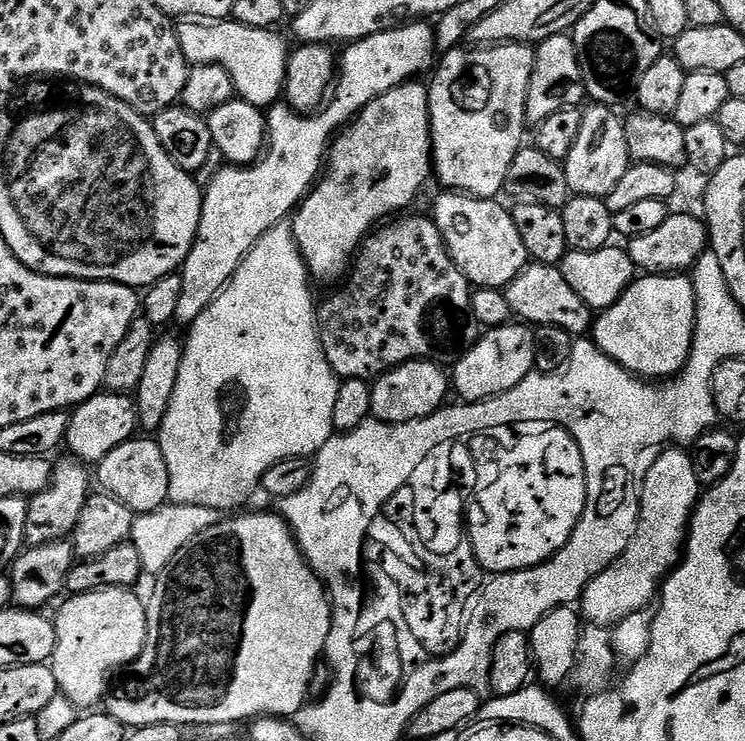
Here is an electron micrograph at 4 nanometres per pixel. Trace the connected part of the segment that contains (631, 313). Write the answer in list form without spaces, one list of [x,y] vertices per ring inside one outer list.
[[[644,274],[633,280],[632,285],[618,298],[614,306],[606,309],[612,324],[620,324],[620,365],[627,372],[652,382],[676,376],[684,369],[692,353],[692,339],[696,333],[696,295],[691,279],[684,274]]]

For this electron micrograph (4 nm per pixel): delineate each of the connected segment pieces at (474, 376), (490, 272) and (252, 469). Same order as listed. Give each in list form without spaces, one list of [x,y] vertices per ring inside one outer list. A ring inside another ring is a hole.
[[[509,322],[487,329],[466,355],[456,361],[450,380],[461,401],[490,400],[514,390],[536,368],[536,332],[523,322]]]
[[[441,191],[441,196],[432,204],[430,218],[438,226],[450,258],[462,270],[468,283],[476,288],[507,289],[518,274],[527,268],[530,261],[526,245],[514,226],[511,211],[503,208],[499,199],[483,200],[466,192]]]
[[[287,223],[275,224],[265,236],[246,254],[242,266],[228,279],[228,285],[198,314],[198,318],[187,329],[188,340],[183,341],[184,353],[182,366],[178,370],[178,386],[174,386],[174,398],[170,398],[170,410],[166,410],[166,418],[158,433],[158,443],[162,450],[162,458],[166,458],[166,470],[170,474],[169,501],[182,506],[202,506],[214,510],[218,514],[228,514],[239,504],[244,504],[252,496],[255,488],[261,487],[266,470],[283,460],[298,460],[315,457],[320,447],[334,435],[332,419],[334,418],[334,402],[338,399],[341,381],[334,374],[330,362],[326,362],[326,354],[320,345],[320,332],[316,329],[317,305],[312,305],[312,288],[308,267],[304,265],[302,254],[296,245],[296,239]]]

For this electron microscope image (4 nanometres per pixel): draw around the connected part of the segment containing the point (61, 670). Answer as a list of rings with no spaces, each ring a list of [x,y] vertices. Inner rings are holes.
[[[107,588],[98,590],[96,593],[69,595],[68,601],[61,606],[60,613],[54,616],[56,649],[50,663],[54,670],[54,678],[58,678],[59,695],[68,699],[77,709],[95,709],[99,705],[96,703],[100,699],[100,703],[105,699],[106,693],[113,683],[113,681],[111,682],[112,675],[119,668],[127,669],[135,664],[137,658],[142,654],[148,633],[148,609],[145,601],[139,600],[134,593],[135,591],[126,588]]]

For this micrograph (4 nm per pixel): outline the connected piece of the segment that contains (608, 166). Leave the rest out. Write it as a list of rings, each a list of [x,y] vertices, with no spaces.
[[[593,103],[582,118],[582,128],[570,149],[570,154],[562,161],[569,193],[578,196],[606,197],[626,174],[630,167],[626,150],[626,130],[624,120],[616,117],[611,107]]]

